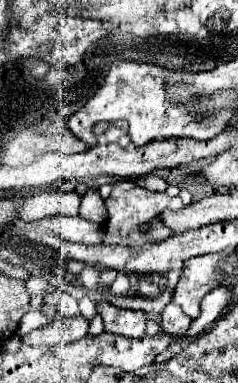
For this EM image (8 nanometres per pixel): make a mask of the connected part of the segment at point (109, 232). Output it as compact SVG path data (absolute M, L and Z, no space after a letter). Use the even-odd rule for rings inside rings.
M138 185L130 191L114 189L112 195L106 199L108 219L106 219L106 227L104 227L104 243L110 245L125 244L141 249L146 244L166 241L172 233L170 233L170 229L166 229L164 223L160 223L158 216L162 215L166 209L178 211L182 207L184 207L184 203L180 197L168 197L166 193L148 191L148 189L138 187ZM146 224L150 224L149 229L146 229Z

